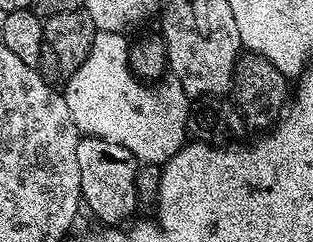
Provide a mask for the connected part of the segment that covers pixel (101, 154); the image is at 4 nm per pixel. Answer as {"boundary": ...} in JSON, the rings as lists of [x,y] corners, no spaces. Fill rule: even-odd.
{"boundary":[[[94,135],[78,138],[75,157],[79,161],[81,198],[87,211],[89,207],[90,213],[98,219],[98,224],[121,225],[126,221],[132,220],[134,218],[133,210],[137,207],[137,167],[139,168],[139,160],[127,149],[123,149],[123,145],[115,145],[111,141],[103,141]]]}

